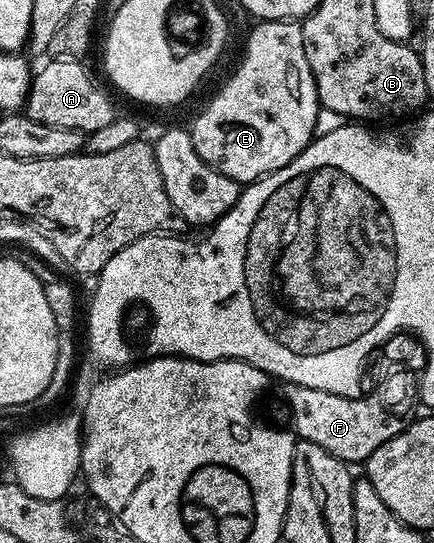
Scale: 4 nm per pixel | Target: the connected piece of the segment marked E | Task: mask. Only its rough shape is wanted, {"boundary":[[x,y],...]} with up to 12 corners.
{"boundary":[[259,20],[188,129],[239,183],[292,163],[320,108],[298,21]]}

